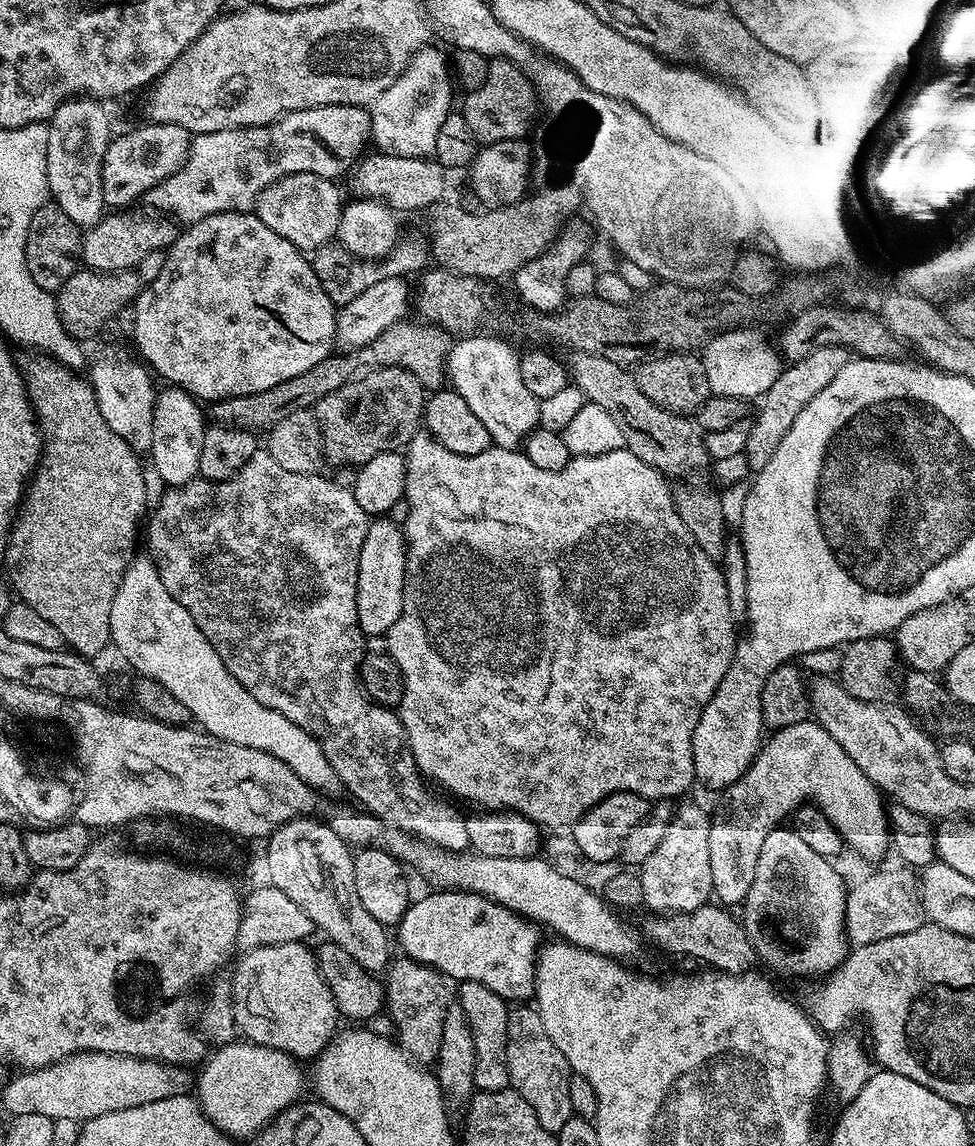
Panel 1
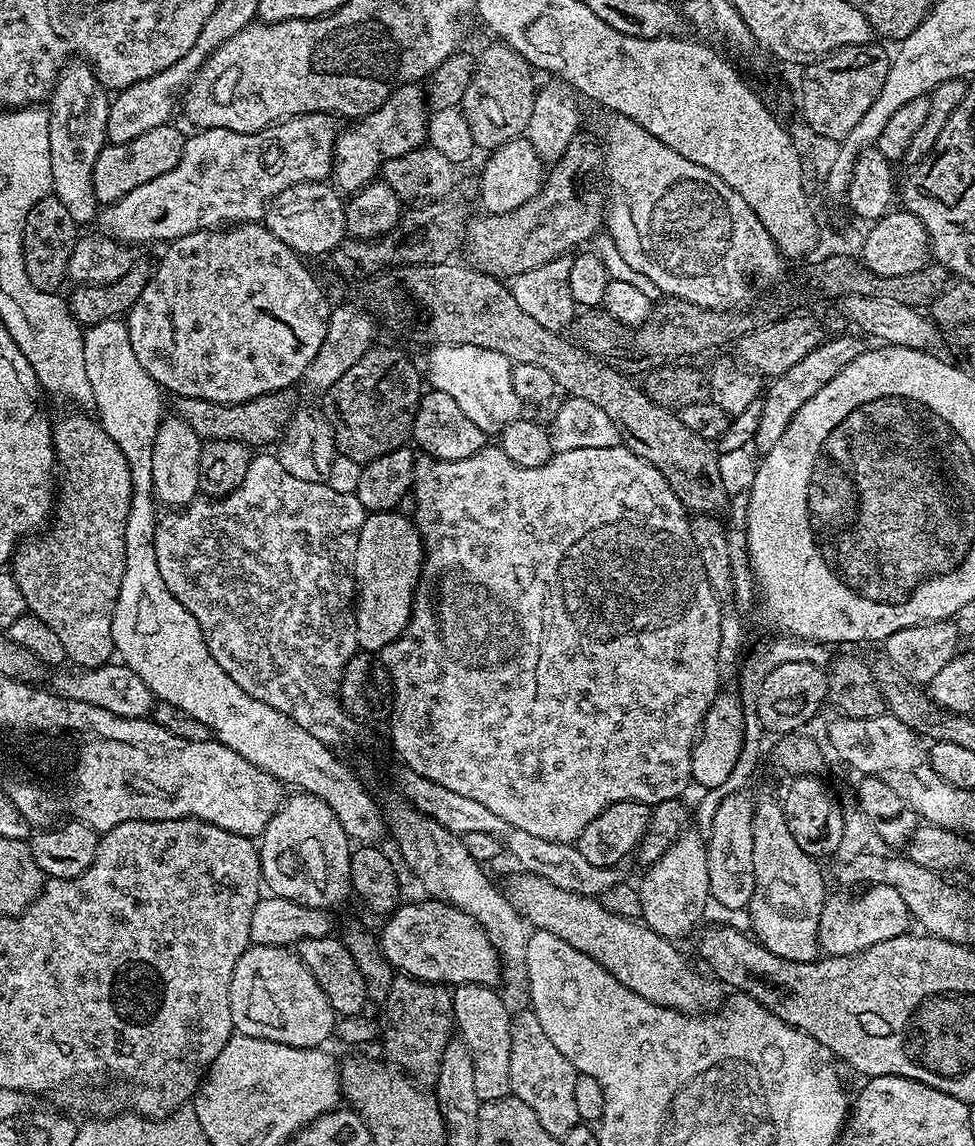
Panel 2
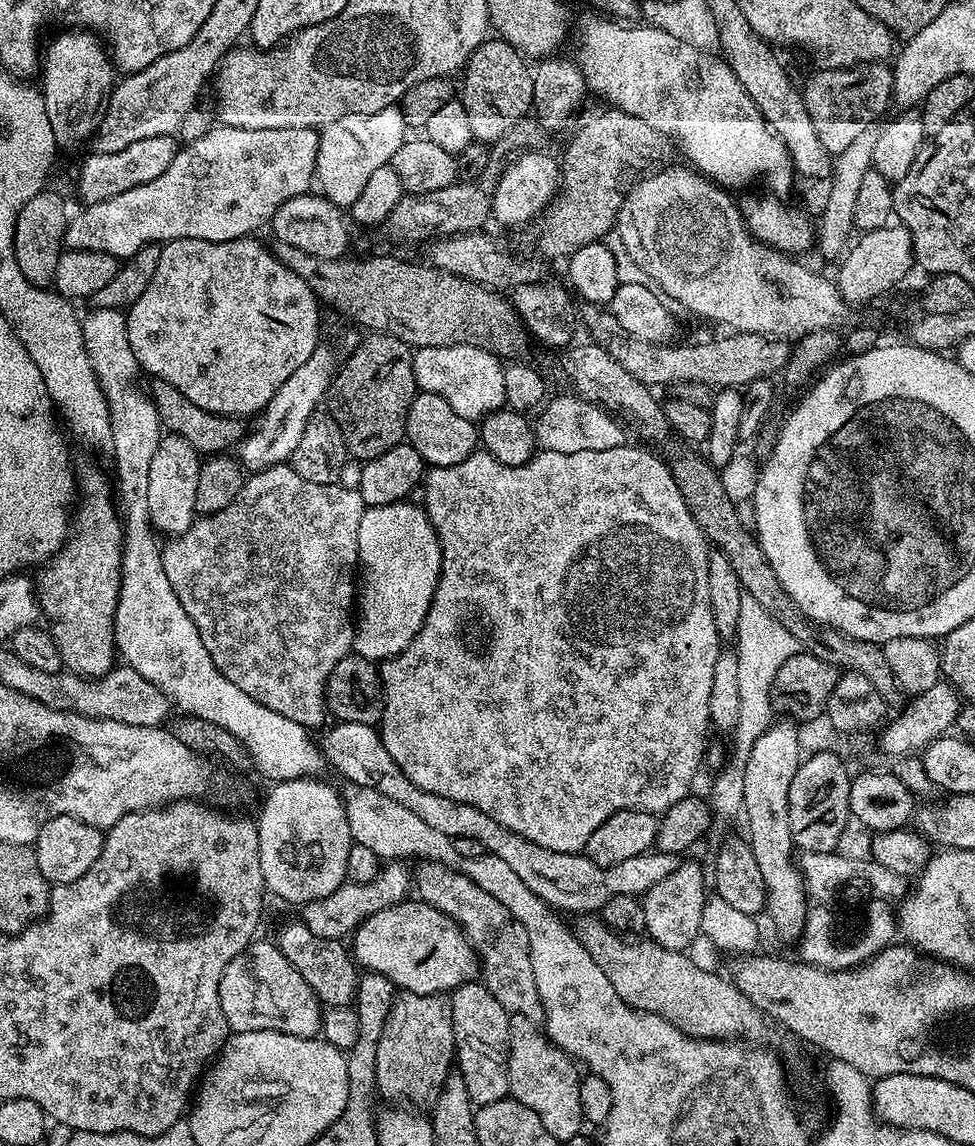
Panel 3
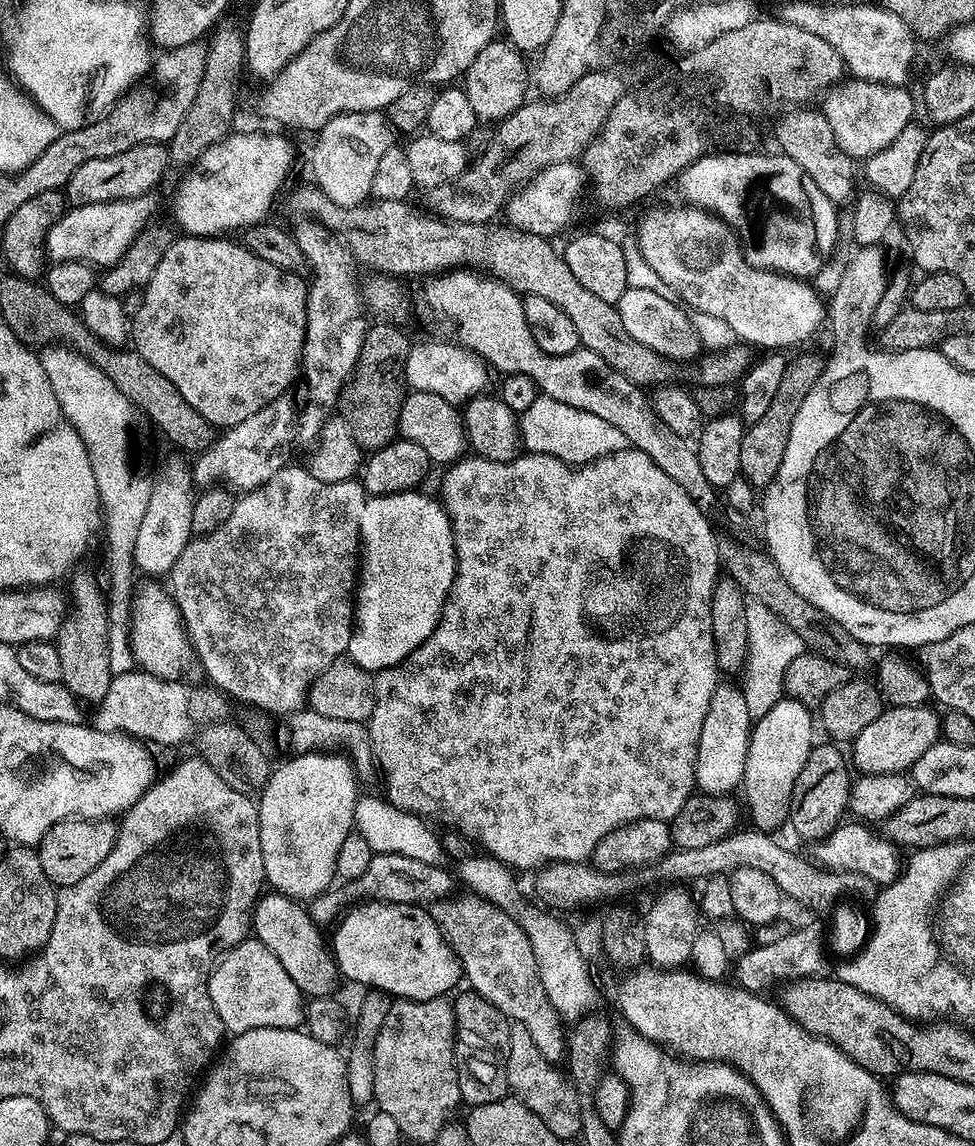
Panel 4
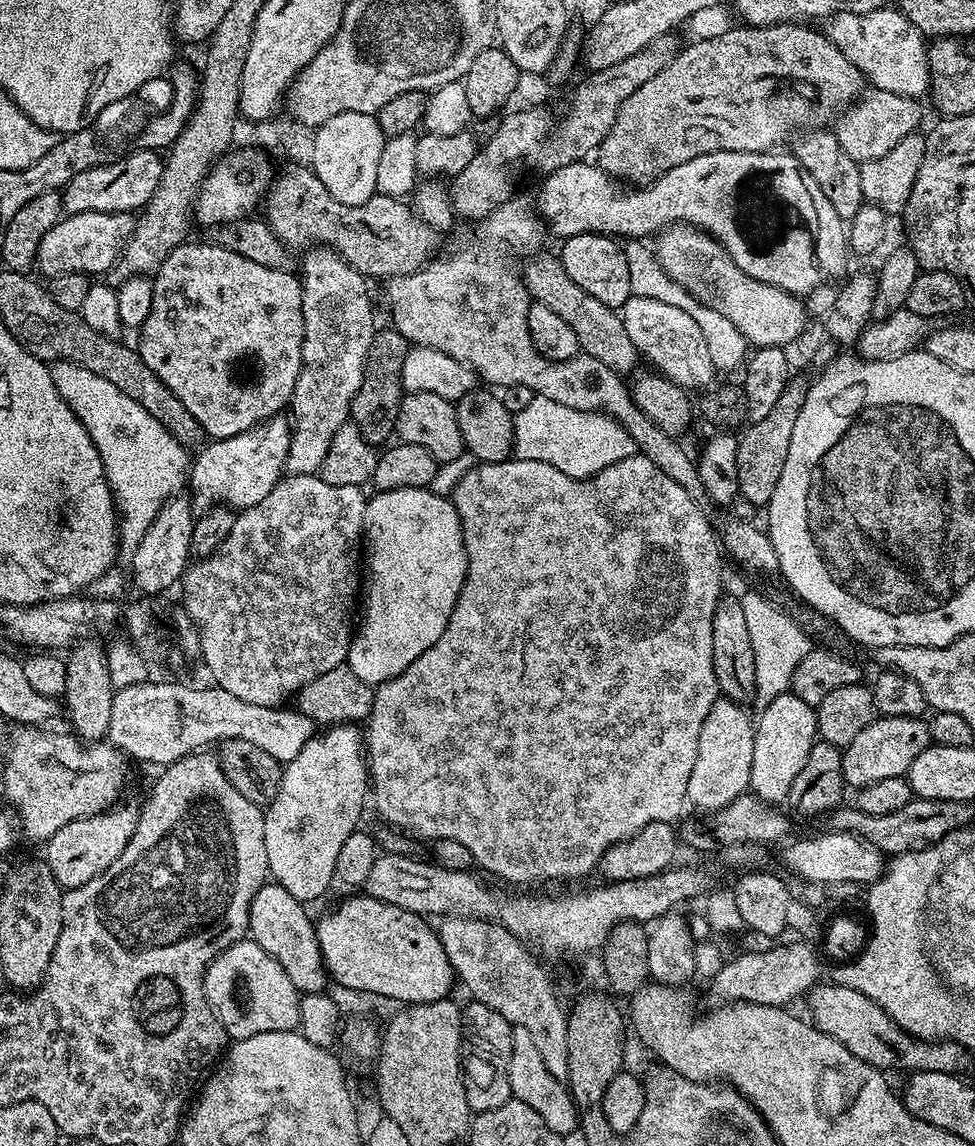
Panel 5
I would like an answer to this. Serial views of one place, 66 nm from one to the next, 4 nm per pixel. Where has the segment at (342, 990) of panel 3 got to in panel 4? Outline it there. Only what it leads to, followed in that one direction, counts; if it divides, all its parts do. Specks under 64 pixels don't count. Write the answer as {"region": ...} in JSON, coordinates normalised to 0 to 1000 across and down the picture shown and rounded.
{"region":[[[268,781],[263,787],[262,795],[258,796],[258,813],[262,819],[267,820],[269,825],[273,825],[273,829],[277,829],[277,832],[281,832],[281,836],[285,836],[285,839],[289,839],[293,850],[297,850],[297,853],[302,853],[302,859],[306,860],[308,866],[312,866],[313,870],[341,869],[344,866],[345,858],[350,858],[351,855],[349,844],[345,842],[345,836],[337,821],[334,817],[332,820],[331,815],[328,814],[331,813],[329,807],[320,804],[320,799],[311,788],[301,785],[297,782]]]}

